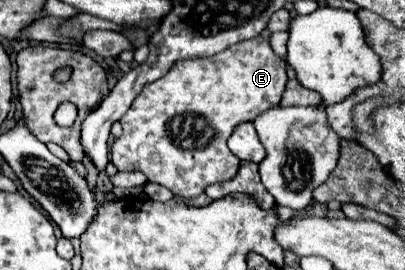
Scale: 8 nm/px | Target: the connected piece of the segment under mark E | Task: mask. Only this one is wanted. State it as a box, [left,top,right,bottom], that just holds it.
[106,36,288,198]

